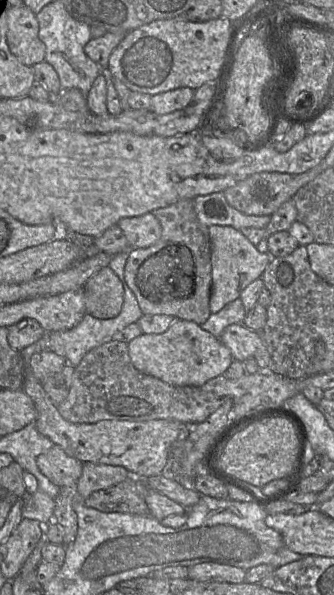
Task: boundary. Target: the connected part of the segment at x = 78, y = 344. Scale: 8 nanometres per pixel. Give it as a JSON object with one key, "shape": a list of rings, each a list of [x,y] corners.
{"shape":[[[123,252],[113,255],[108,265],[119,277],[124,287],[124,303],[120,313],[116,317],[111,319],[98,319],[86,313],[82,320],[70,330],[46,332],[38,341],[20,351],[25,361],[28,362],[30,357],[35,353],[49,350],[64,357],[66,362],[75,368],[87,352],[104,343],[110,342],[116,333],[121,332],[131,323],[136,323],[143,313],[139,308],[136,295],[125,280],[125,266],[127,261],[128,252]]]}

